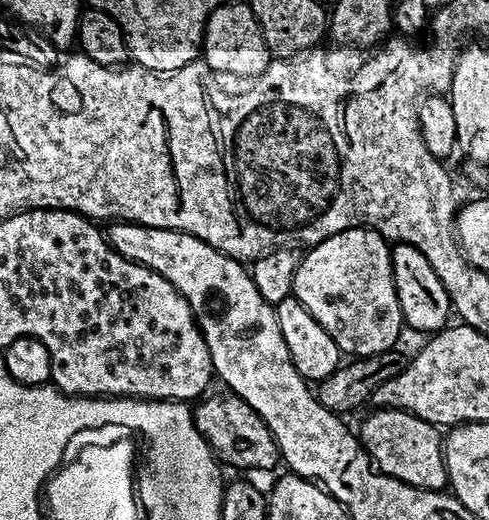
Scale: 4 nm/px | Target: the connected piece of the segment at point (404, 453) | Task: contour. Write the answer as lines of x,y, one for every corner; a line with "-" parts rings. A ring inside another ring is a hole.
378,408
373,412
375,414
368,415
362,422
360,441
375,467
421,490
445,491
448,486
446,456
439,427
412,416
407,410

